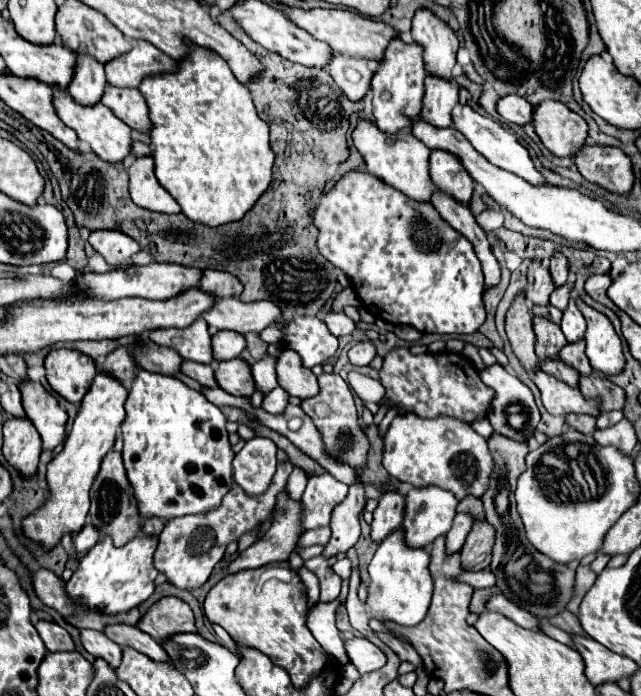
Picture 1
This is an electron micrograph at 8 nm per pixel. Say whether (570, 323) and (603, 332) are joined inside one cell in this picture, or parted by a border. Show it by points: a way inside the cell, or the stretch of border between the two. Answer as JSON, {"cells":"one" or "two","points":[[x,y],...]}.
{"cells":"two","points":[[576,297],[577,306],[581,309],[581,312],[583,313],[583,316],[585,317],[587,323],[587,329],[584,335],[584,339]]}

